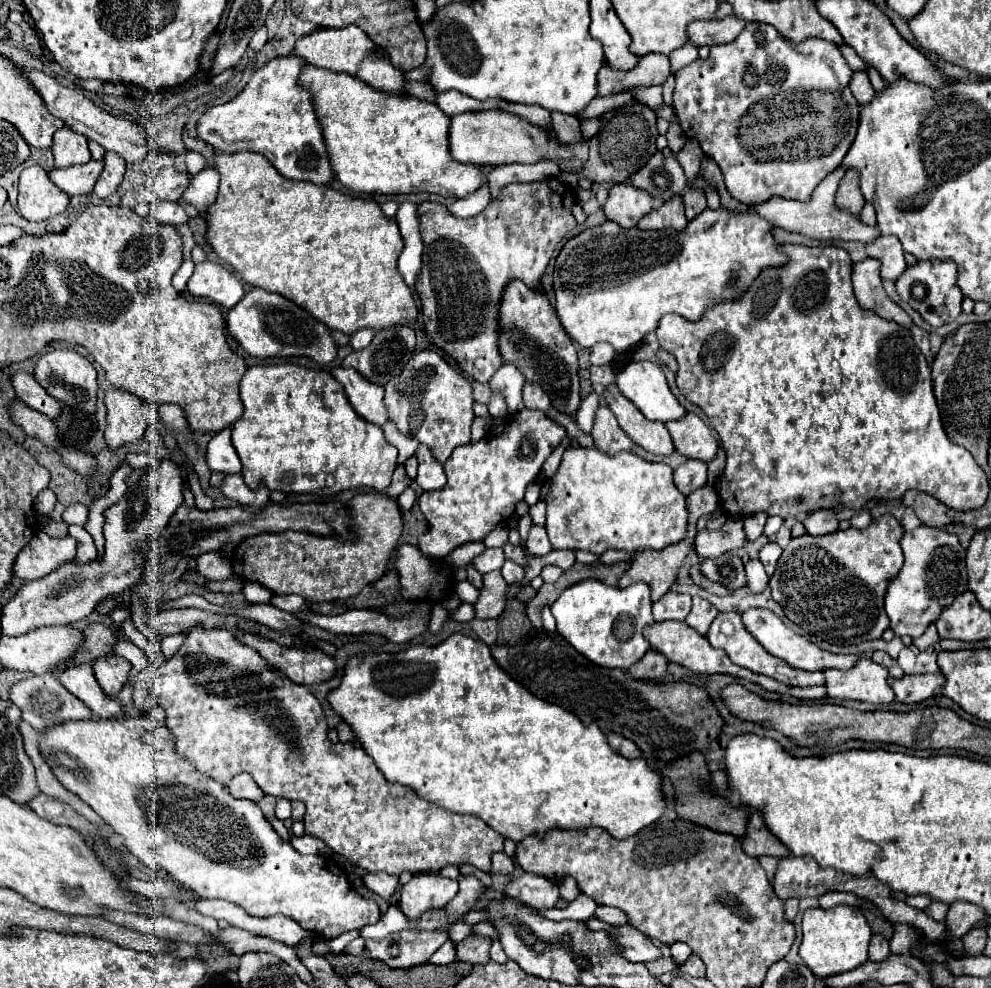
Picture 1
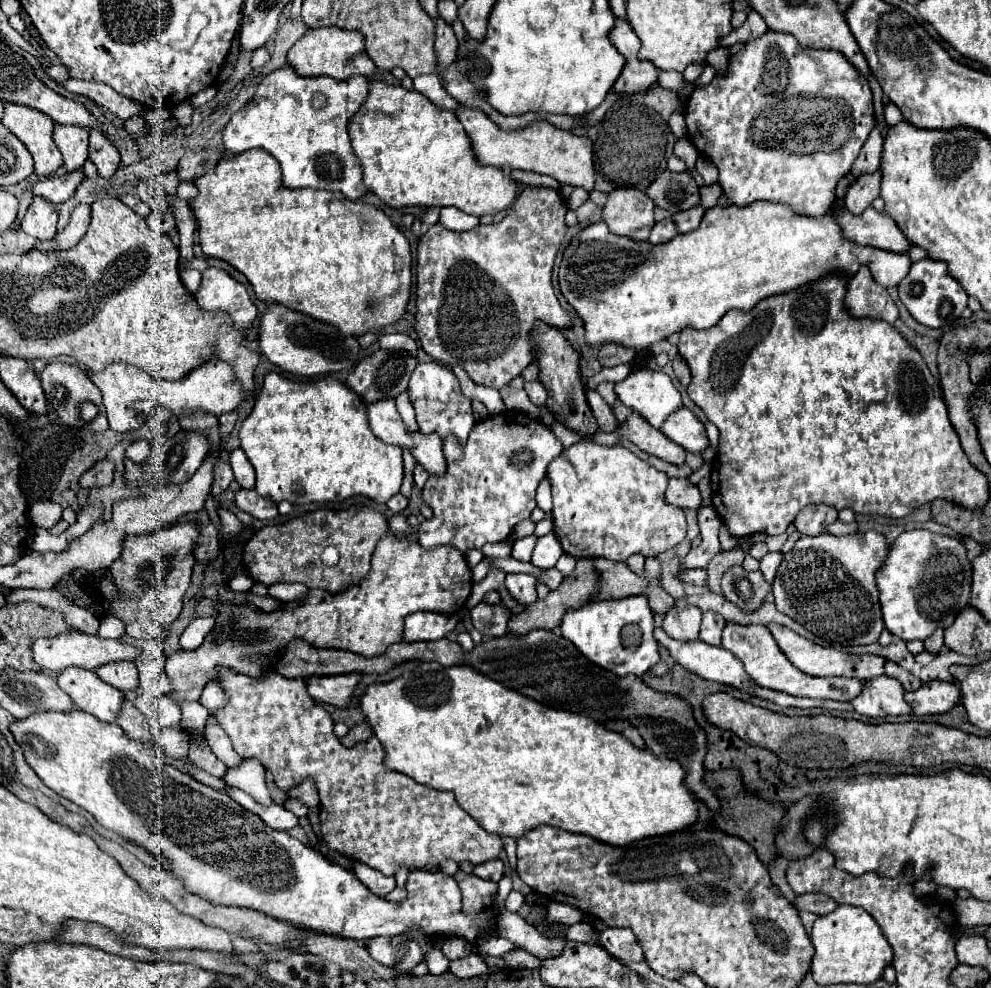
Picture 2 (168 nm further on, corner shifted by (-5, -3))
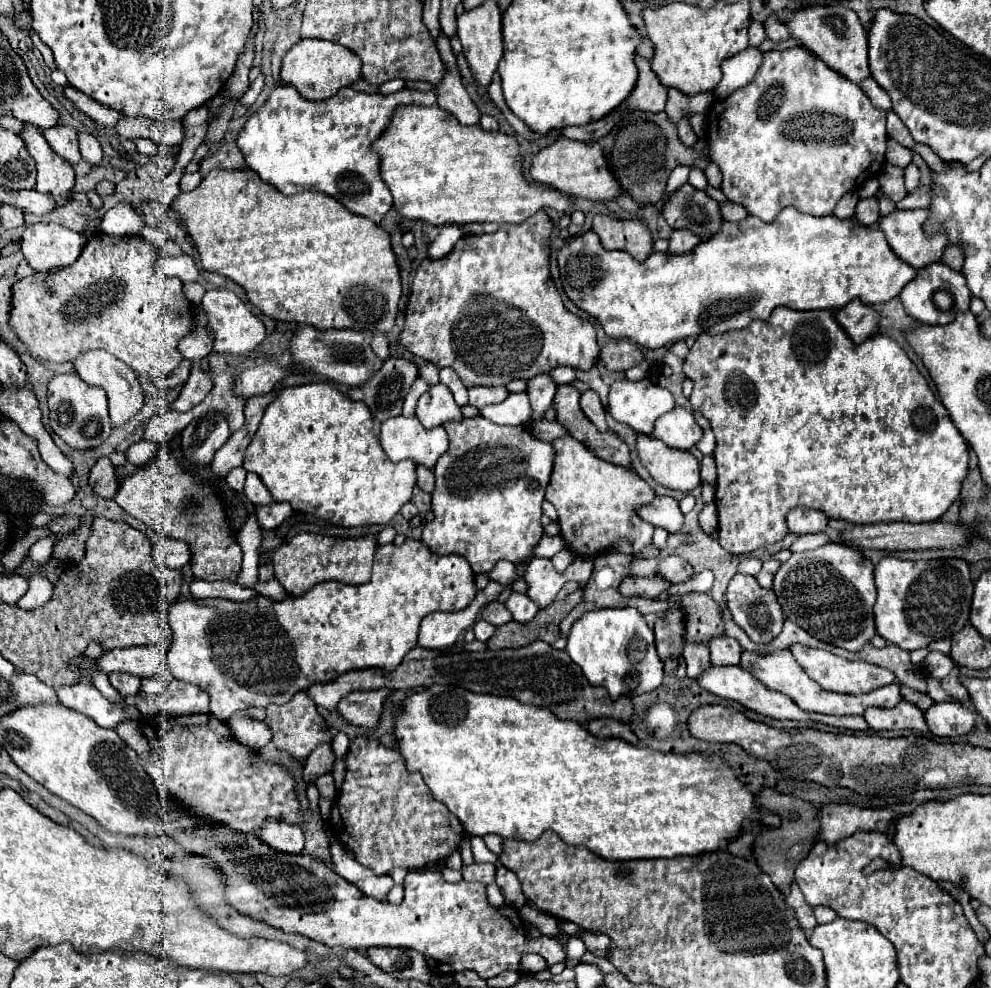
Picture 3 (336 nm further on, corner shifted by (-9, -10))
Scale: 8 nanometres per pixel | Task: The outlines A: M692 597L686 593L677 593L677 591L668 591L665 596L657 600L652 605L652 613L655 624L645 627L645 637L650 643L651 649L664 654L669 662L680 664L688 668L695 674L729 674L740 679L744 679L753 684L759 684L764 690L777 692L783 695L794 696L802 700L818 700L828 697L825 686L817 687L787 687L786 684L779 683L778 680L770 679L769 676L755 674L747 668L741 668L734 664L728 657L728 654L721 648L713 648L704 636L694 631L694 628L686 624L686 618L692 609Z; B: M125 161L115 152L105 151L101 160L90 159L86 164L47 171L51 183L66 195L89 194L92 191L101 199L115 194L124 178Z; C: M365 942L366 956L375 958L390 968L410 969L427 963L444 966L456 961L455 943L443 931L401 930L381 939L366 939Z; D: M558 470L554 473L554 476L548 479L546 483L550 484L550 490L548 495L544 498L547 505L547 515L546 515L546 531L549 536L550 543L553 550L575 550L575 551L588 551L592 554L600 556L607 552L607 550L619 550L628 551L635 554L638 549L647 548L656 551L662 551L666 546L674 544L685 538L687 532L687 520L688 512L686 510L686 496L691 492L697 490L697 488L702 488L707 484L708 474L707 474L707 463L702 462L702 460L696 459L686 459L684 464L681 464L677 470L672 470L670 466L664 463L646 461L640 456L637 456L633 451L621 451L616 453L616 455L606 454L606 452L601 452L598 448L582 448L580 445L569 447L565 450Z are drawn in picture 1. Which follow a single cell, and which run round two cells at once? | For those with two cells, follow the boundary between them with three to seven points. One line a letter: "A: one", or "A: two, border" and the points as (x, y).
A: two, border (685, 621), (667, 620), (655, 623)
B: two, border (101, 160), (102, 166), (93, 184), (93, 191)
C: two, border (450, 941), (445, 942), (427, 960), (428, 962)
D: two, border (673, 470), (673, 485), (685, 496)

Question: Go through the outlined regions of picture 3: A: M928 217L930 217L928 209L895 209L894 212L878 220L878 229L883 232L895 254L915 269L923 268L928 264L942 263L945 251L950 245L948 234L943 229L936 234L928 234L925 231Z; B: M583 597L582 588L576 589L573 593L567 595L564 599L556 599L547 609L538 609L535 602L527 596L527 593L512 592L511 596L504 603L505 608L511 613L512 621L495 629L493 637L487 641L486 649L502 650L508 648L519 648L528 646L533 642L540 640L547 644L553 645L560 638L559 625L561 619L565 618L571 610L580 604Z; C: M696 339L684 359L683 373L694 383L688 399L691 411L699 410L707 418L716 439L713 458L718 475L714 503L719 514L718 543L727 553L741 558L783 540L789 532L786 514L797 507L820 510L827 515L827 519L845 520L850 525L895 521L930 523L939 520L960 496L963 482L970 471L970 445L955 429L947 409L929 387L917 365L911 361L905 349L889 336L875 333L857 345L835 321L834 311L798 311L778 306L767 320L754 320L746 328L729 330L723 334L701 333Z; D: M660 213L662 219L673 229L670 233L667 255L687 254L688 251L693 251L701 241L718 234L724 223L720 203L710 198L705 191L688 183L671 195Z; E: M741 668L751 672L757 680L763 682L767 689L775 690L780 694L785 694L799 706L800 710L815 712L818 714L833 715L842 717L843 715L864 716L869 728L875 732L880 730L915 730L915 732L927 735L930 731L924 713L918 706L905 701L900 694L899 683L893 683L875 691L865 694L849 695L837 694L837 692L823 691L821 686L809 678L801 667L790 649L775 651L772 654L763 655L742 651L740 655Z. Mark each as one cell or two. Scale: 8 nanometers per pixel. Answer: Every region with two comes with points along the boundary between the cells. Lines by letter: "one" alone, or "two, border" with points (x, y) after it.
A: one
B: two, border (538, 609), (536, 614), (525, 623), (512, 621)
C: one
D: two, border (673, 229), (688, 229), (702, 240)
E: two, border (904, 699), (891, 707), (872, 706), (864, 712), (864, 715)

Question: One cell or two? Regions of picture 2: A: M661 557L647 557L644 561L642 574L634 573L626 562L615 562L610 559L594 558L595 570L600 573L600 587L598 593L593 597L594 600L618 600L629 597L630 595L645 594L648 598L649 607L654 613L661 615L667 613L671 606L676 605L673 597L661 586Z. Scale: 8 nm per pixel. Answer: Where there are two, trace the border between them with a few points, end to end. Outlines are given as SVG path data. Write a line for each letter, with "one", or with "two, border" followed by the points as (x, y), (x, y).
A: one

